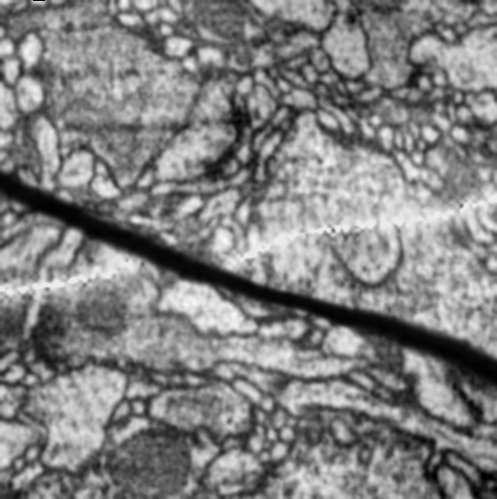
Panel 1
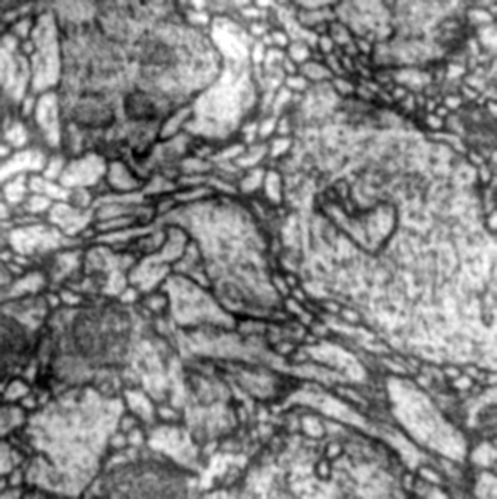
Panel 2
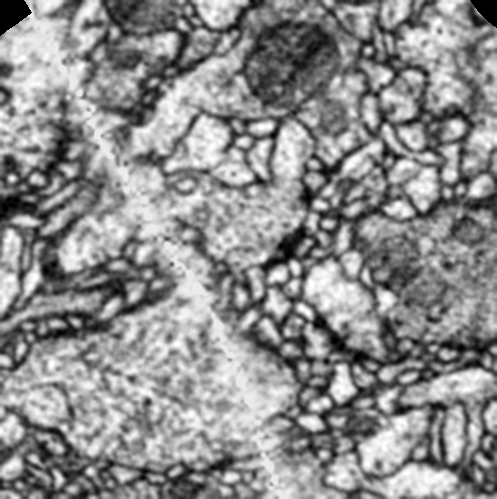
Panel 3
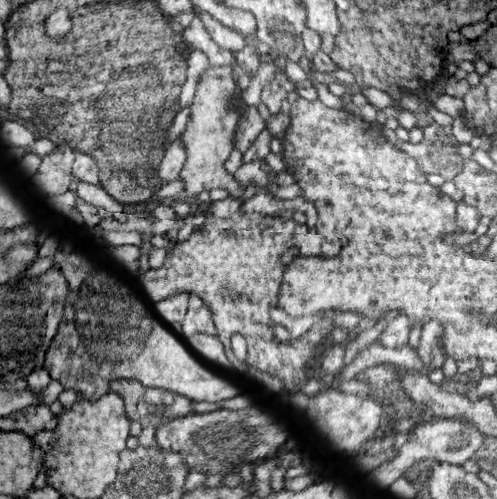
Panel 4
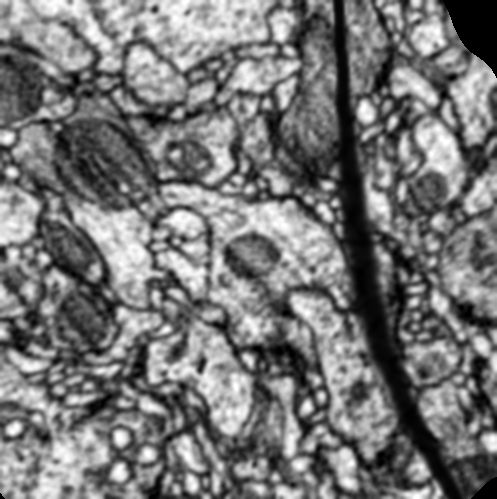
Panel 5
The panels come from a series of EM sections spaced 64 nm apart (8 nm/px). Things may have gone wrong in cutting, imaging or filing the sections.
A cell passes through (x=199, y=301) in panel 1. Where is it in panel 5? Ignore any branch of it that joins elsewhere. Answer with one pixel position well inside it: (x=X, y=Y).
(x=188, y=275)

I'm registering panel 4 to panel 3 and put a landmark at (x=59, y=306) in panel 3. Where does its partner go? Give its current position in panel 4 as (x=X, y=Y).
(x=408, y=379)

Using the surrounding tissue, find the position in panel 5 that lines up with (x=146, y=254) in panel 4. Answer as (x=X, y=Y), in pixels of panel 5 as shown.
(x=233, y=176)

